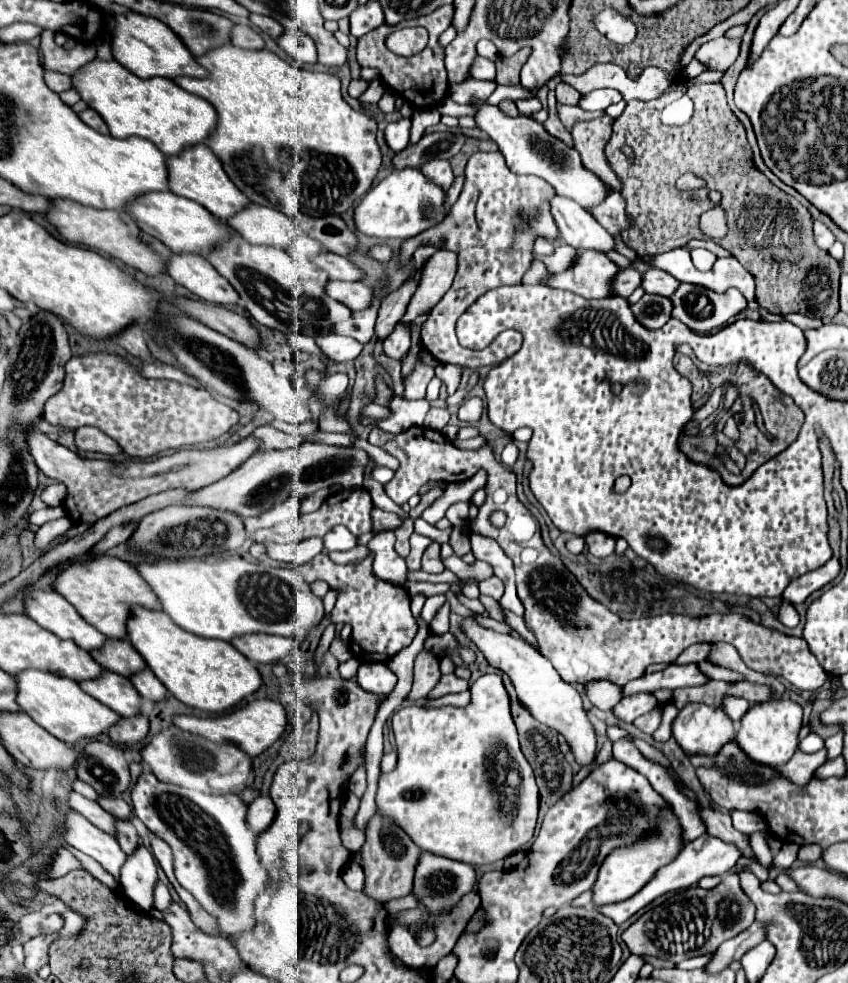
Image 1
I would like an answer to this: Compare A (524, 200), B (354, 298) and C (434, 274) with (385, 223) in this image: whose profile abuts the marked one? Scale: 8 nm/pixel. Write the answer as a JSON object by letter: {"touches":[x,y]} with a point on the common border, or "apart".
{"A":{"touches":[429,228]},"B":"apart","C":"apart"}

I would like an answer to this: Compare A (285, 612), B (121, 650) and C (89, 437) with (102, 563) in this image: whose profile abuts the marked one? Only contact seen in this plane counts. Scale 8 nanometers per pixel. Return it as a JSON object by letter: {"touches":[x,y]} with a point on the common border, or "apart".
{"A":{"touches":[150,586]},"B":{"touches":[117,638]},"C":"apart"}

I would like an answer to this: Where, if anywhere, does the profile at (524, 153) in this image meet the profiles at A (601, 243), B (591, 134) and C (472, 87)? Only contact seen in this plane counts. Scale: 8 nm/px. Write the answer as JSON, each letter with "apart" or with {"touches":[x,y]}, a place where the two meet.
{"A":{"touches":[573,201]},"B":{"touches":[589,168]},"C":{"touches":[477,98]}}

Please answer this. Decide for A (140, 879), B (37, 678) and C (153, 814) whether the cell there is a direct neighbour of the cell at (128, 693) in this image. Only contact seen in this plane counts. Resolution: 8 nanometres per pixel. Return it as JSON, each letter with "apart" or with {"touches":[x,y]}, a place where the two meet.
{"A":"apart","B":{"touches":[99,700]},"C":"apart"}

